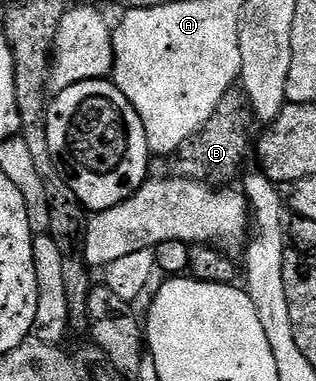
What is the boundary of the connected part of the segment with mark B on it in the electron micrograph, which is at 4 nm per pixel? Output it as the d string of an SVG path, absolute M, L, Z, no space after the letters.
M228 90L221 98L213 118L189 137L182 148L174 151L167 164L170 175L176 179L199 181L211 187L224 187L237 174L247 152L247 139L251 136L253 113L245 95Z

